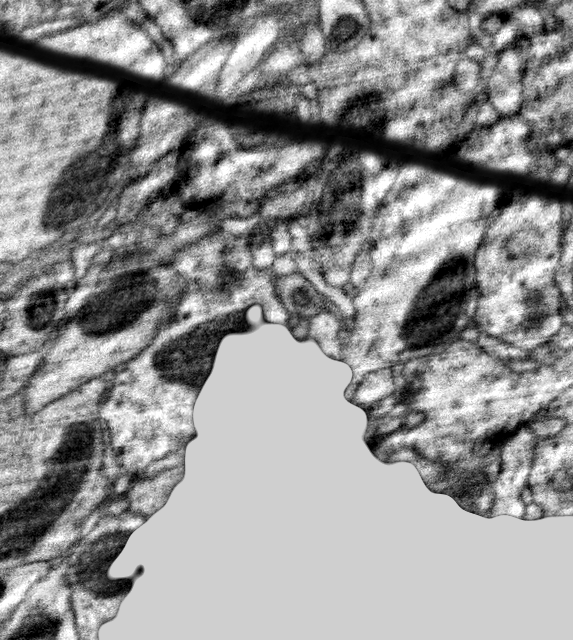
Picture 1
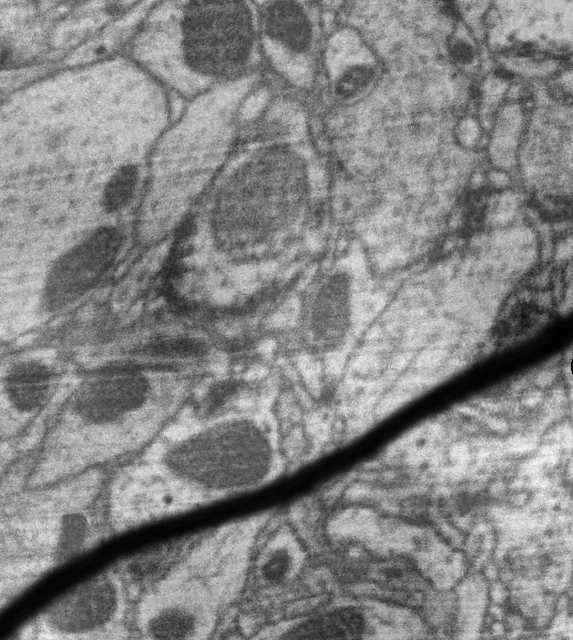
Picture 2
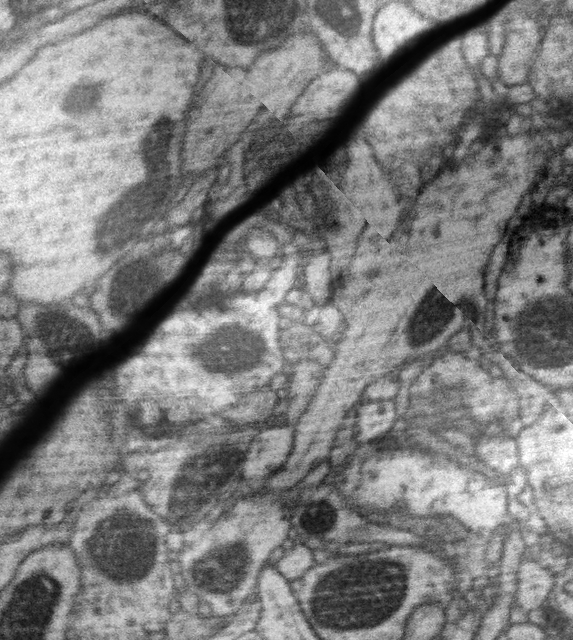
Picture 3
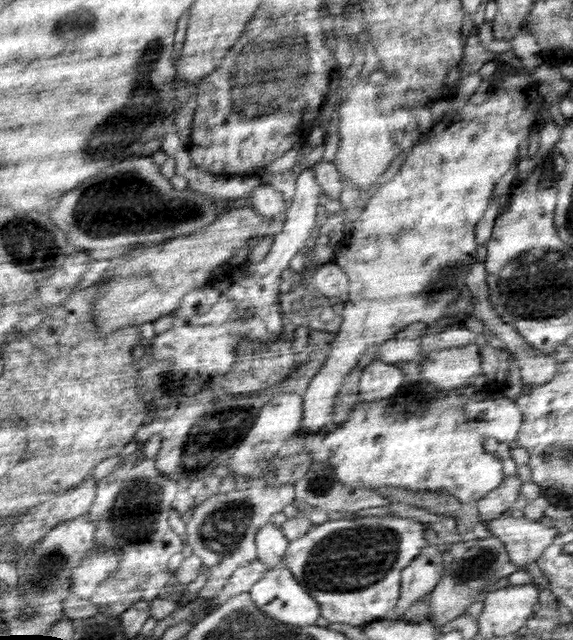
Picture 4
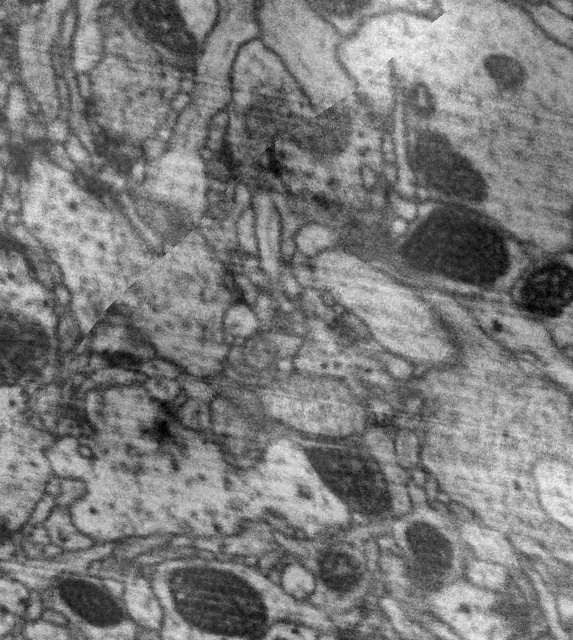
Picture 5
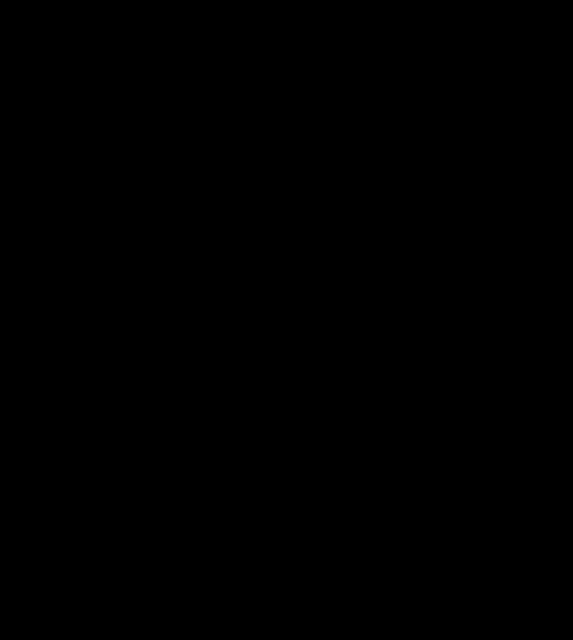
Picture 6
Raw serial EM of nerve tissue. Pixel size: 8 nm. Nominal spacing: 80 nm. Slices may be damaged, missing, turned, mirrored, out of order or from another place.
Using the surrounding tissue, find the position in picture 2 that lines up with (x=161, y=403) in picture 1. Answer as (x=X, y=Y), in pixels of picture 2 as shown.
(x=153, y=502)

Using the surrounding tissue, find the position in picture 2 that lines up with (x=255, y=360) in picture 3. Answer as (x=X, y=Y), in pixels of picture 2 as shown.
(x=253, y=464)

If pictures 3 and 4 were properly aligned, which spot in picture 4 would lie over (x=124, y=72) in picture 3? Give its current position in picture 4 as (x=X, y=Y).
(x=112, y=0)

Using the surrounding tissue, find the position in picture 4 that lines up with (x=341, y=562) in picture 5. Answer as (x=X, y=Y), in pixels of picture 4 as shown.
(x=226, y=518)

